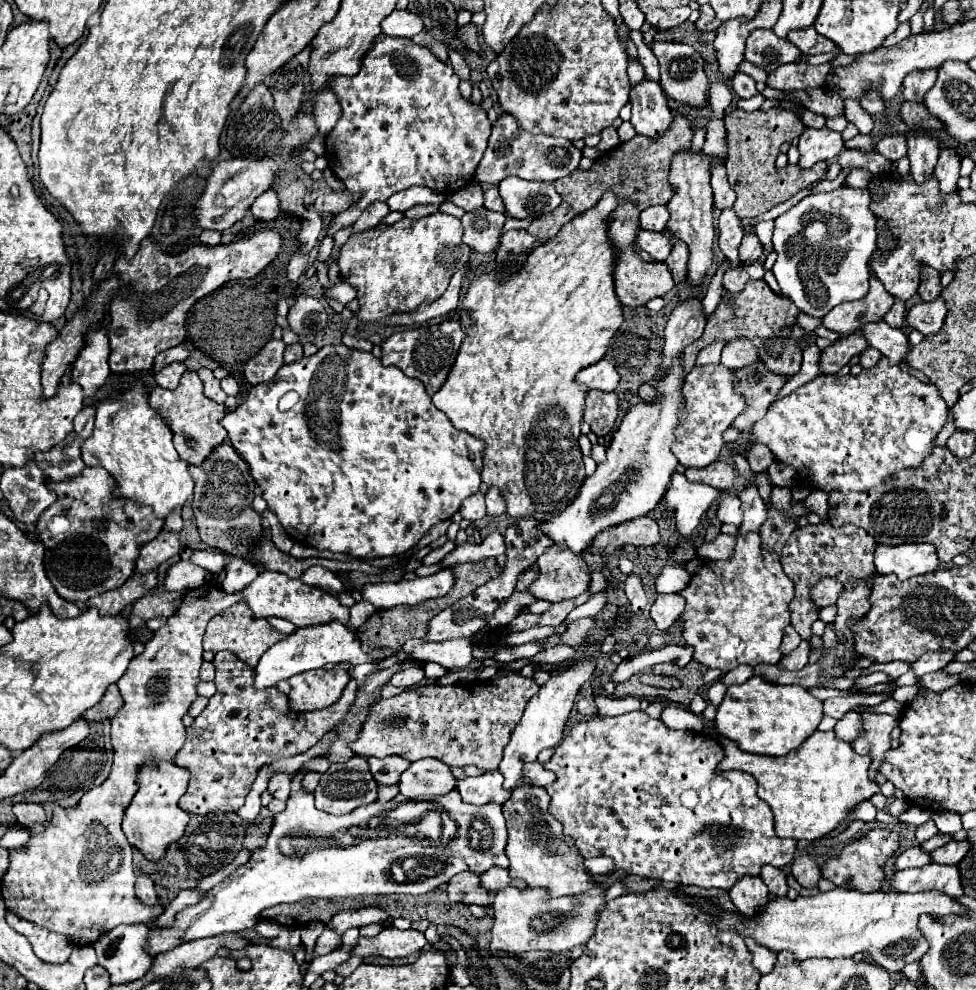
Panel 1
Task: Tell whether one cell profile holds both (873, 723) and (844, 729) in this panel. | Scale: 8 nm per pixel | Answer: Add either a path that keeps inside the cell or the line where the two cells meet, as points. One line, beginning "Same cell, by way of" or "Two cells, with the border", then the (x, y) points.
Two cells, with the border (852, 744), (852, 741), (854, 741), (856, 737), (859, 737), (861, 734), (863, 734), (863, 728), (861, 728), (860, 714), (857, 712), (857, 710)

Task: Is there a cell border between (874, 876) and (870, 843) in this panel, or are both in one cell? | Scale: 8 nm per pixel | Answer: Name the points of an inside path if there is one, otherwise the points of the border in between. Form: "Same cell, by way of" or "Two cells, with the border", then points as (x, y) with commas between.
Same cell, by way of (870, 860)

